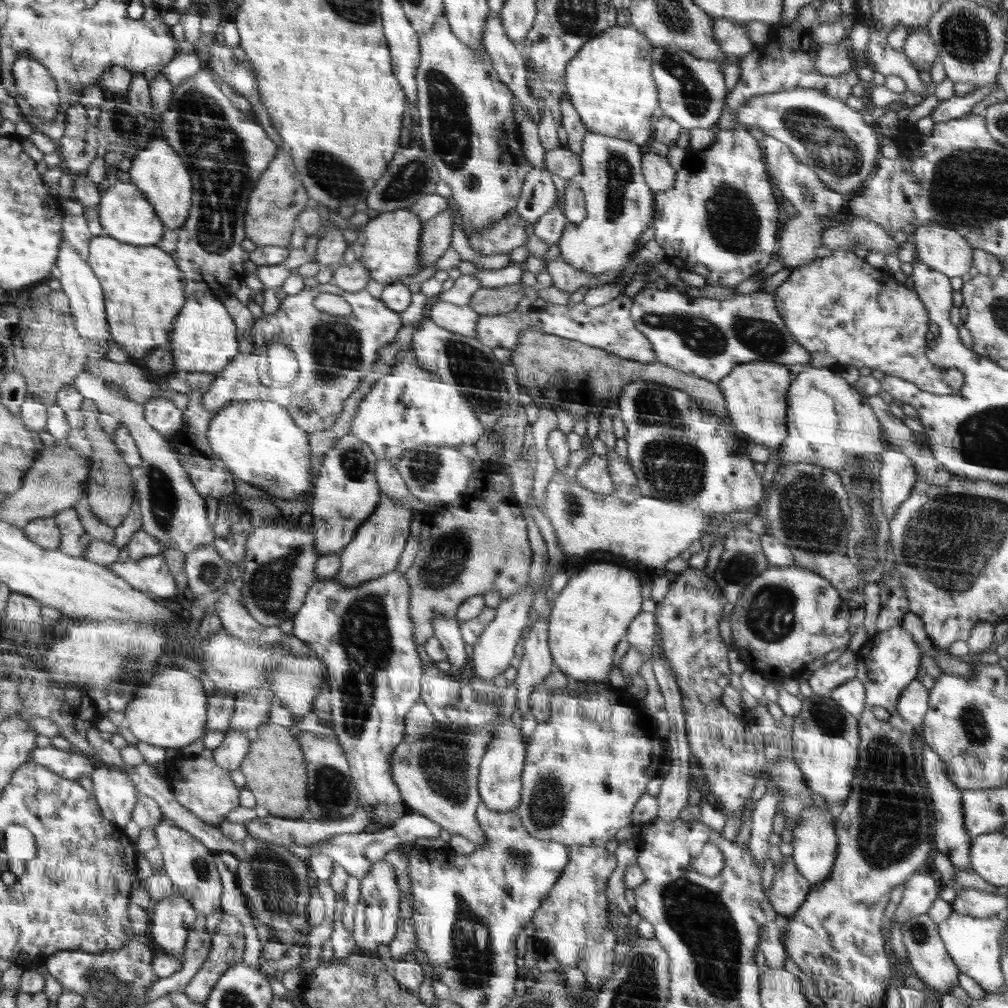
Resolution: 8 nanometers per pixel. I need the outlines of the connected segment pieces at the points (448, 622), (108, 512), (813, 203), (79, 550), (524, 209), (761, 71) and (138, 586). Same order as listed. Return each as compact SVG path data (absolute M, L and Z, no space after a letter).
M442 615L433 622L434 637L441 642L442 648L446 651L447 660L452 664L451 674L460 670L467 664L467 654L465 651L465 642L460 634L460 623L455 618L448 618Z
M85 398L80 409L85 416L83 429L93 448L90 458L92 468L89 470L88 490L85 496L94 516L97 516L103 524L116 528L121 526L120 522L125 521L124 516L128 514L128 510L132 510L132 502L134 502L134 494L132 494L134 480L130 476L130 466L122 460L123 455L117 449L116 443L102 430L98 422L100 410L97 403Z
M766 136L760 142L771 183L777 193L787 198L796 210L794 217L786 219L784 224L780 224L782 232L780 232L777 242L779 259L784 262L786 269L792 271L798 266L810 264L817 259L814 250L822 247L822 233L827 229L824 226L824 220L844 211L847 196L828 188L814 170L796 159L790 148L776 138Z
M75 508L64 510L54 518L61 530L61 545L58 546L58 550L72 557L82 557L89 549L92 538L86 534L84 524L81 523Z
M542 167L533 168L526 176L516 209L524 220L533 225L558 201L560 198L558 198L558 190L552 181L551 172Z
M792 22L786 25L774 27L769 40L764 45L754 46L753 50L744 57L735 58L734 61L740 66L741 73L734 89L727 93L725 105L717 125L721 130L732 130L737 126L734 113L737 108L745 105L752 97L772 94L792 89L814 89L829 94L832 98L845 101L855 85L861 83L856 69L839 76L824 75L816 69L815 56L820 48L820 43L814 39L812 28L802 23Z
M162 554L142 560L117 561L107 567L136 590L154 598L171 598L179 593L176 579L169 571Z

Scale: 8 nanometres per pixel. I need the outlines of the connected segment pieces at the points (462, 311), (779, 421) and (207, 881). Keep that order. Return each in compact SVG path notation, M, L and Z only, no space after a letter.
M438 301L431 306L429 316L434 324L442 328L477 339L475 326L479 317L469 305L458 306L449 302Z
M748 362L735 366L717 385L725 400L725 409L731 419L731 424L745 434L747 440L754 443L764 443L772 456L781 448L782 441L791 429L787 422L787 394L793 375L789 367L777 362Z
M164 818L155 827L155 835L158 840L158 848L162 852L163 869L166 876L172 881L173 894L178 893L192 903L198 913L214 913L220 907L220 896L224 890L223 884L218 877L218 871L214 870L214 860L210 849L189 831L174 825L169 819Z

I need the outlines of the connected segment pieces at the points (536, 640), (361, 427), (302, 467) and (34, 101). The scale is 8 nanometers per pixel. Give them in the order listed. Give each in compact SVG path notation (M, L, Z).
M539 618L527 632L522 648L524 654L517 669L514 684L517 686L517 706L521 716L531 711L530 693L534 685L543 683L544 678L553 672L553 657L549 646L549 622Z
M404 362L392 366L390 374L384 375L372 385L370 392L360 401L350 428L352 435L369 443L378 458L388 460L399 458L414 447L475 445L484 433L482 422L461 391L438 378L433 372Z
M234 401L211 417L205 432L210 450L229 467L233 476L283 501L313 498L316 488L310 480L308 433L301 429L286 407L274 401Z
M20 53L15 61L11 68L15 89L43 121L53 121L59 94L52 74L28 53Z

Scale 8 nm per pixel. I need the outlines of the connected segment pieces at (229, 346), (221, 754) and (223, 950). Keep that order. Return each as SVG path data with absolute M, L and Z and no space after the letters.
M196 293L188 297L189 300L178 314L173 333L170 335L169 343L173 352L174 371L221 372L238 354L234 319L216 295Z
M225 732L224 741L213 750L214 762L217 763L218 768L222 768L232 775L232 772L238 770L246 758L250 743L251 739L248 738L247 732Z
M224 913L211 935L211 947L206 962L184 990L188 1001L205 1005L220 976L228 968L243 962L243 952L244 929L236 916Z

